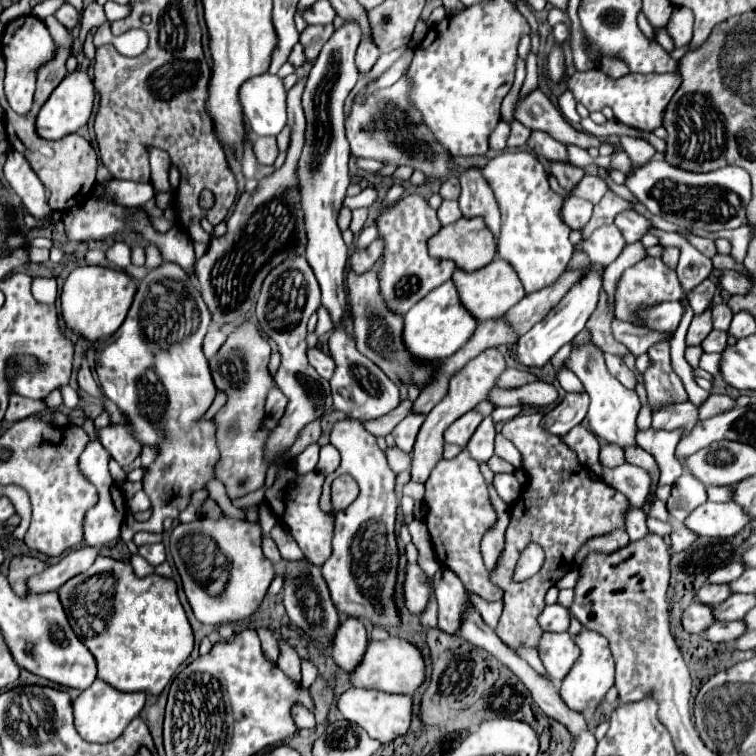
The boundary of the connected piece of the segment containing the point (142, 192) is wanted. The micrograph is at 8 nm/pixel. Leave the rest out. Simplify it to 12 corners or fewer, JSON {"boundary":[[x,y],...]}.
{"boundary":[[118,179],[108,185],[120,205],[146,205],[152,183]]}

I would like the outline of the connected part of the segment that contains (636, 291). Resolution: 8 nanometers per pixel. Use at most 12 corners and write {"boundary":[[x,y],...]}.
{"boundary":[[658,257],[622,273],[616,317],[630,321],[638,305],[678,301],[676,273]]}

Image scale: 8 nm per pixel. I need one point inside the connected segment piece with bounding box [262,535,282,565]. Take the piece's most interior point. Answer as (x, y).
(269, 547)

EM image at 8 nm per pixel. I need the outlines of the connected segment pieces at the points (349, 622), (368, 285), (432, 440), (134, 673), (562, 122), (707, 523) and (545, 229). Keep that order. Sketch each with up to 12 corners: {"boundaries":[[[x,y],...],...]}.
{"boundaries":[[[346,619],[336,631],[332,657],[352,673],[368,647],[362,621]],[[382,259],[348,263],[346,289],[358,351],[394,383],[434,381],[440,361],[404,345],[404,315],[380,293]],[[496,349],[450,377],[412,451],[412,481],[442,459],[444,429],[486,399],[506,369]],[[98,555],[58,595],[98,677],[162,693],[194,649],[176,583]],[[542,91],[518,99],[514,119],[562,143],[600,147],[578,133]],[[706,501],[690,513],[696,535],[732,537],[752,517],[738,503]],[[534,153],[482,171],[502,213],[498,255],[526,293],[564,273],[564,199]]]}

